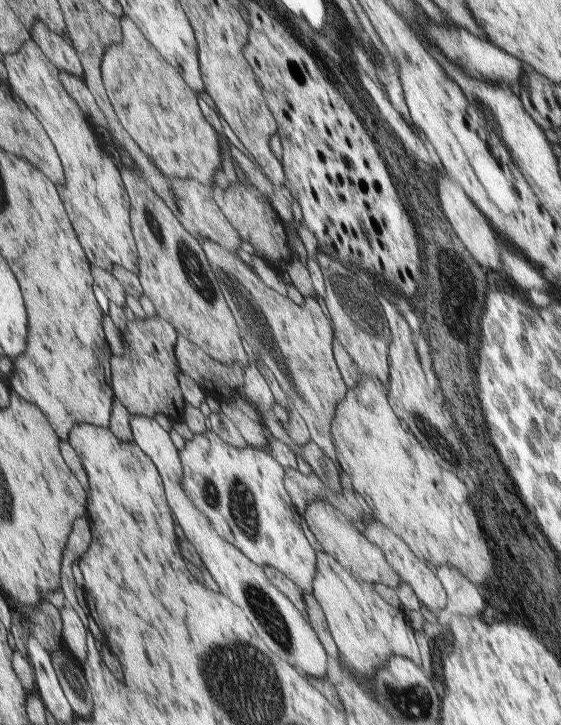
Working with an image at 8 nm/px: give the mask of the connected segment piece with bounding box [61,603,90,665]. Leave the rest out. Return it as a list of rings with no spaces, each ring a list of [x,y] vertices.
[[[70,604],[61,610],[63,614],[63,621],[65,624],[65,631],[63,632],[63,638],[72,651],[72,654],[81,662],[85,664],[87,658],[90,658],[90,644],[88,642],[88,628],[82,620],[82,616],[78,614],[78,610]]]

